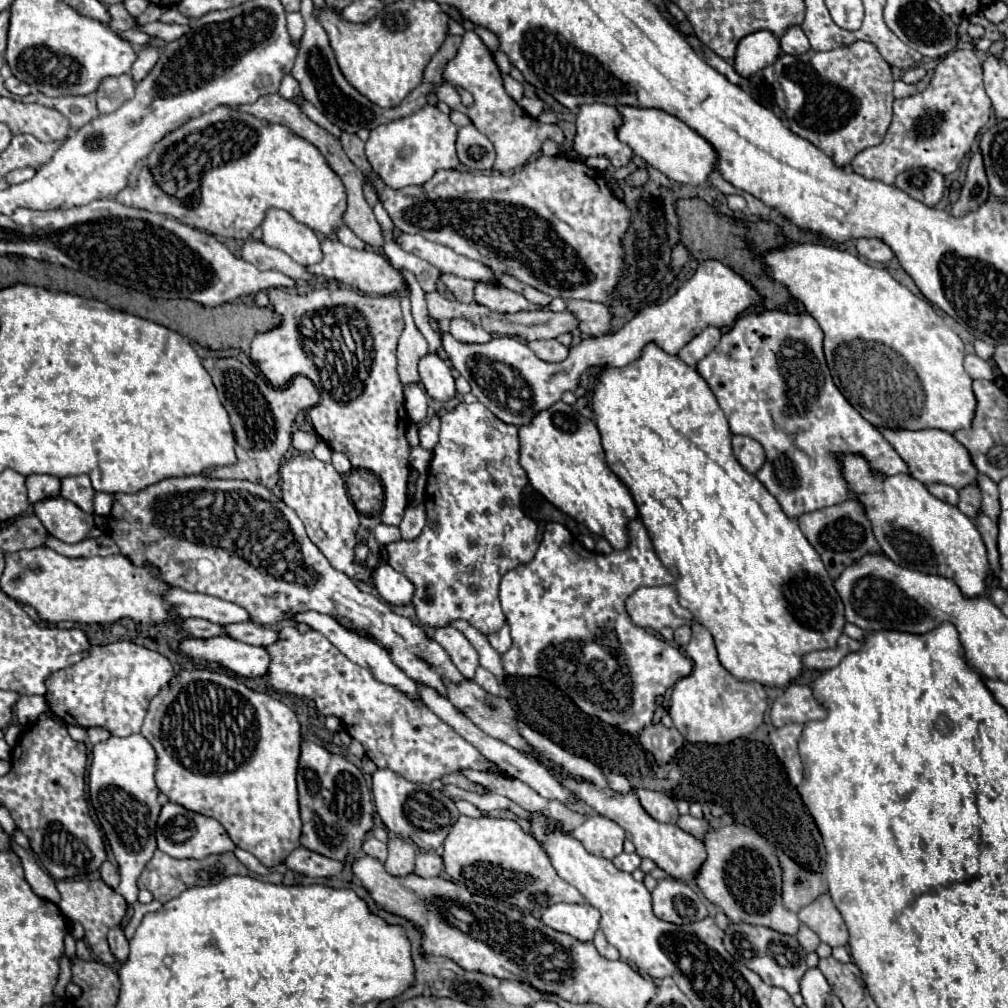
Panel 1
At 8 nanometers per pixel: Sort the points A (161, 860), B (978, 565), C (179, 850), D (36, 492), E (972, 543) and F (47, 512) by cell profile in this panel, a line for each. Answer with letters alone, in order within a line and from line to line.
A
B E
C
D
F

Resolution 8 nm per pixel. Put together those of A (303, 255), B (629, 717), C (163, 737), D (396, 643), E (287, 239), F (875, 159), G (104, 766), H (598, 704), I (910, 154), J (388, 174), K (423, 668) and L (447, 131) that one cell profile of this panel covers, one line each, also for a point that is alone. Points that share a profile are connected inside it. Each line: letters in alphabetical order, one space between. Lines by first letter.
A E
B H
C
D K
F I
G
J L

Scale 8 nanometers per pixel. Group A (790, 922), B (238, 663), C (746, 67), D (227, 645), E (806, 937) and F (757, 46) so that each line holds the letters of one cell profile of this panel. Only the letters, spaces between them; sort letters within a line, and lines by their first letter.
A
B D
C F
E

